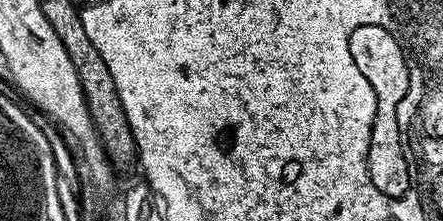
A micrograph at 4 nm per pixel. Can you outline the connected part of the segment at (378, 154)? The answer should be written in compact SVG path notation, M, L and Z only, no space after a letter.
M403 49L399 53L399 73L397 77L385 77L385 85L379 90L379 110L373 121L373 129L370 132L369 155L367 156L367 170L370 182L381 194L390 198L406 198L412 188L411 173L408 171L408 163L404 157L404 141L399 136L399 112L401 103L408 94L409 71L412 62L409 60L408 50Z

